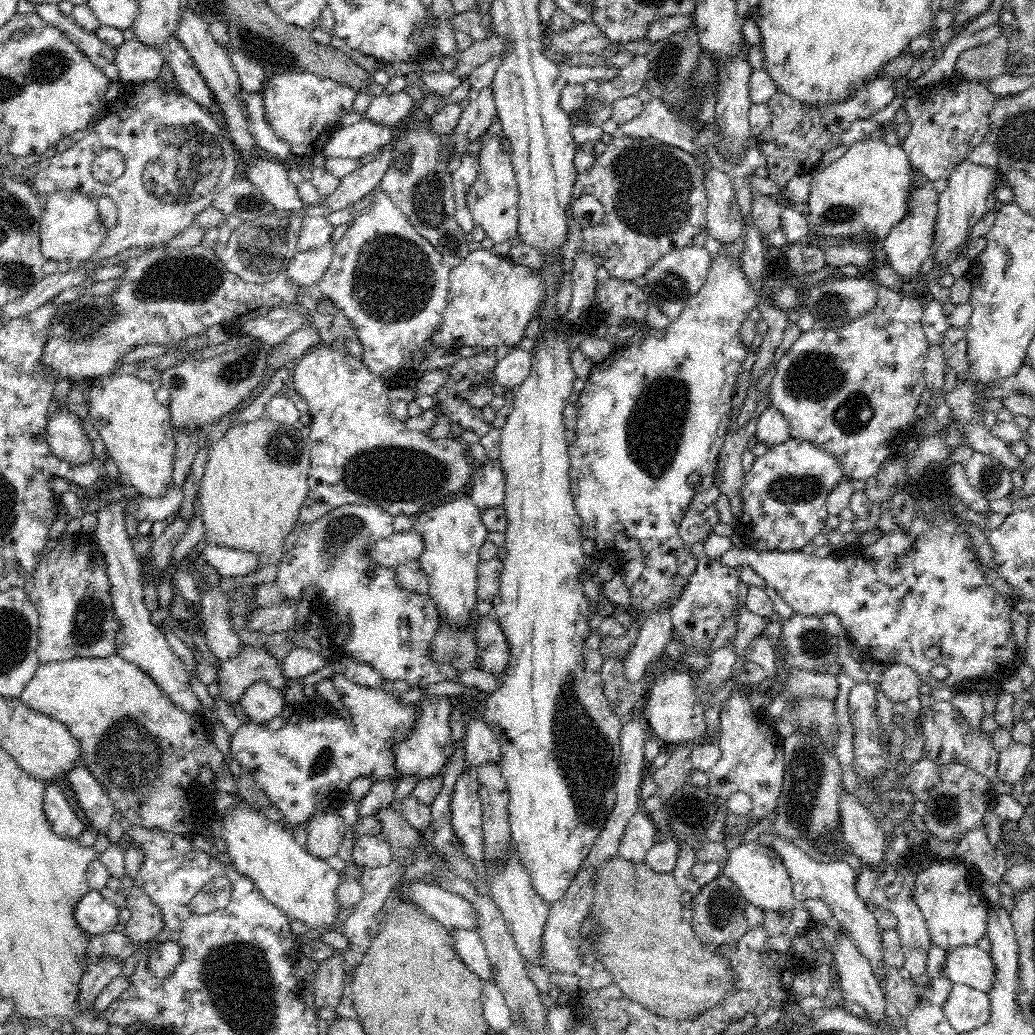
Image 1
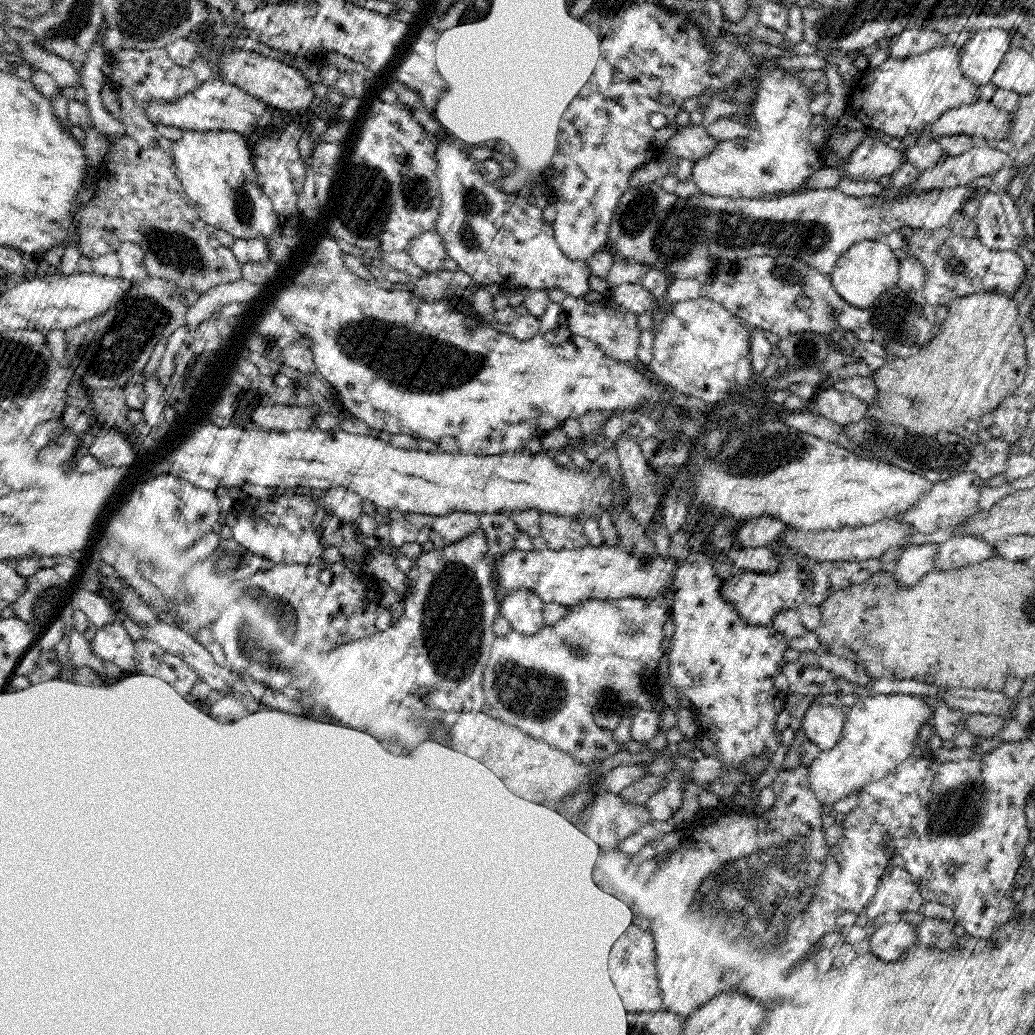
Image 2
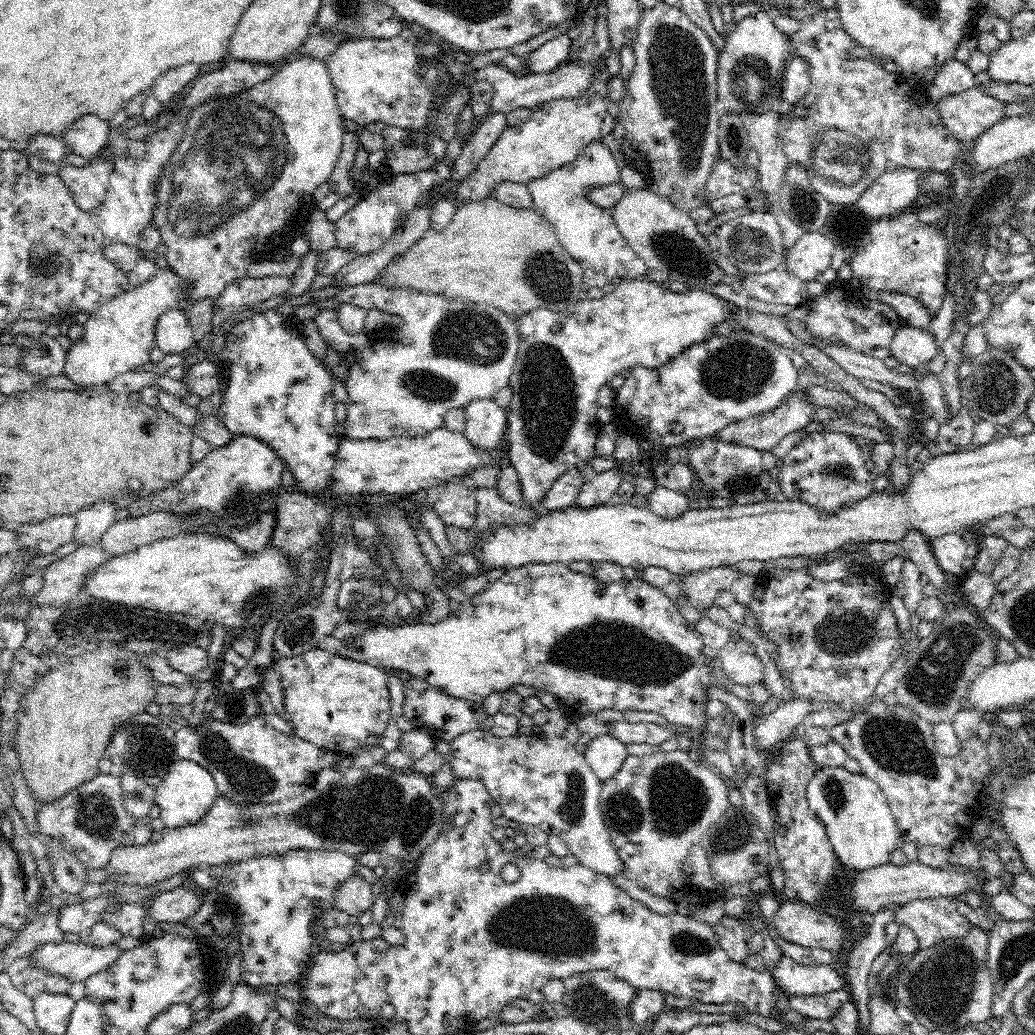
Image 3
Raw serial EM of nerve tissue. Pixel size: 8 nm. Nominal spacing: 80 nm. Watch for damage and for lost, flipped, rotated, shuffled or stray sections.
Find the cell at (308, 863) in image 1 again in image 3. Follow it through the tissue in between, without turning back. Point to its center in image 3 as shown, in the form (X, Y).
(119, 335)

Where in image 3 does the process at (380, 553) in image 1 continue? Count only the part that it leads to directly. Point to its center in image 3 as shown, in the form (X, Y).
(485, 425)

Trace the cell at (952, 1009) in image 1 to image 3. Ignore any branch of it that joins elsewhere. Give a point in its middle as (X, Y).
(53, 1010)

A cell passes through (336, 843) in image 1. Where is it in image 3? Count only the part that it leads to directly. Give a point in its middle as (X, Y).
(174, 334)

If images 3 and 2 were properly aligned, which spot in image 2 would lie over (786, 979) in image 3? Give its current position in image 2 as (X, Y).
(309, 33)

